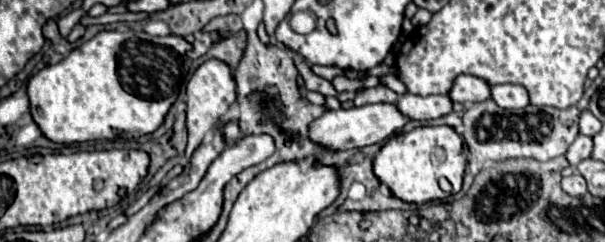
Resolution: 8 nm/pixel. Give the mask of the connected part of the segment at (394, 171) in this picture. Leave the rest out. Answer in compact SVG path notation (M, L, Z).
M416 127L406 133L396 133L388 139L388 143L374 157L374 173L396 197L408 203L426 203L432 199L444 199L448 195L438 185L442 177L450 181L452 193L460 191L466 153L468 149L464 139L452 127Z

